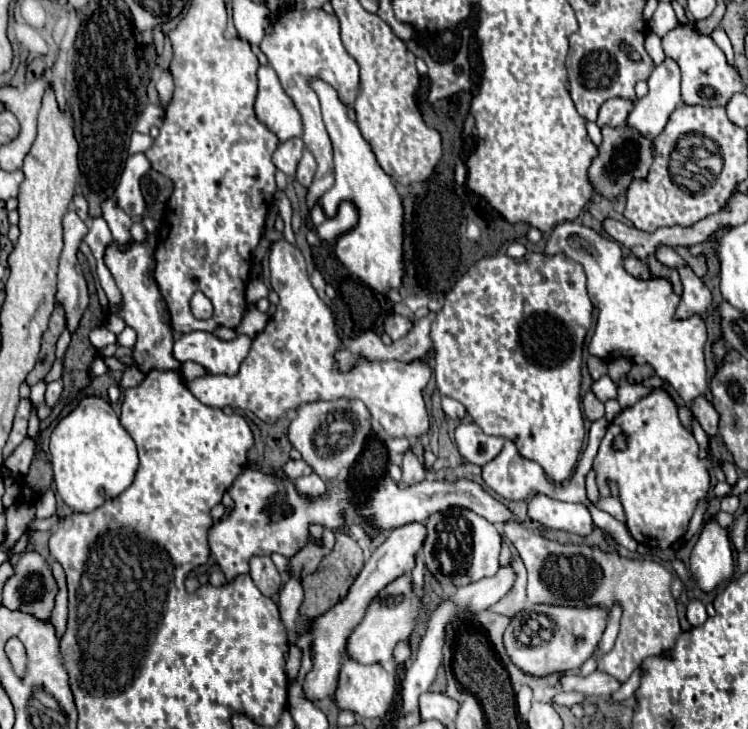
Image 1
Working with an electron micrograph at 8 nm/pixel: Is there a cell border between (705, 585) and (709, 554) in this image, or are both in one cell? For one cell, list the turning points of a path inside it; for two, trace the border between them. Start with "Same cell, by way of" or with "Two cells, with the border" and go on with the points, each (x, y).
Same cell, by way of (708, 570)

